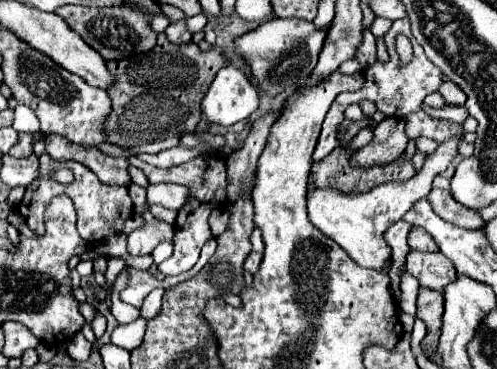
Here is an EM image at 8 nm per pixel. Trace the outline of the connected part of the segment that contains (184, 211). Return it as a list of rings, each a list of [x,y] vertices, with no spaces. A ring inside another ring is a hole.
[[[210,153],[198,159],[190,159],[182,165],[176,167],[168,167],[168,169],[158,169],[154,165],[148,165],[136,157],[130,157],[130,165],[138,167],[144,171],[144,175],[148,177],[150,183],[178,183],[188,187],[188,199],[186,203],[178,209],[178,217],[176,217],[176,239],[174,239],[174,253],[172,257],[168,257],[166,261],[162,261],[158,265],[158,271],[164,275],[180,275],[182,271],[188,271],[194,267],[194,263],[200,257],[200,249],[206,241],[210,241],[214,235],[210,231],[210,213],[218,207],[218,201],[224,201],[226,197],[226,187],[230,185],[228,181],[228,173],[226,173],[226,159],[220,157],[218,153]]]

